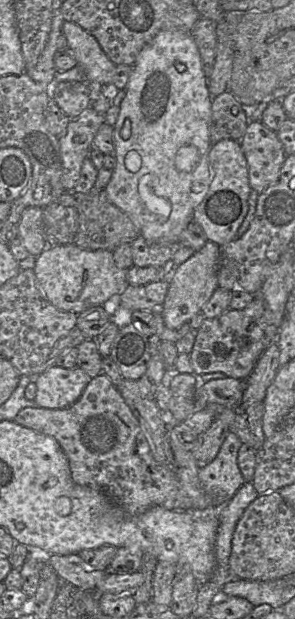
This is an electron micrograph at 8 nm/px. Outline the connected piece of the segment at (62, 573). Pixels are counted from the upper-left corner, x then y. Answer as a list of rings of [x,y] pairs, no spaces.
[[[52,554],[48,561],[62,582],[71,583],[82,590],[96,590],[97,584],[108,573],[108,570],[94,569],[79,554]]]

